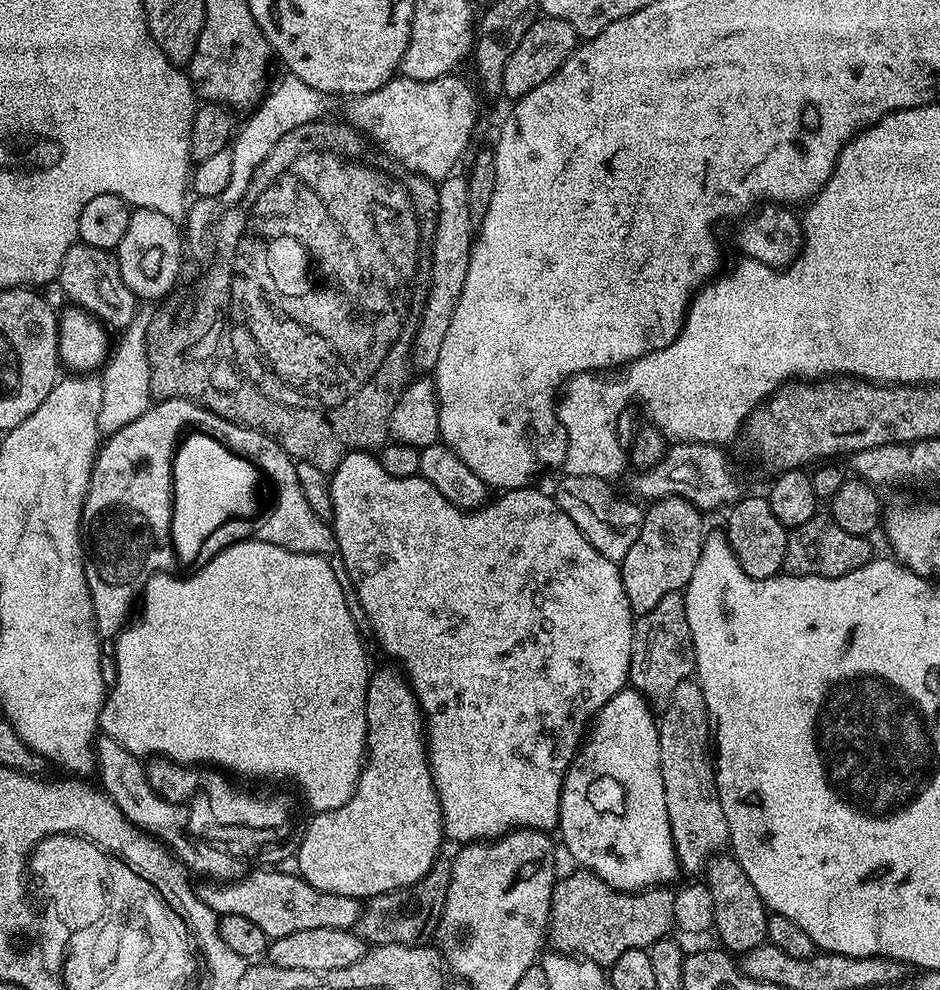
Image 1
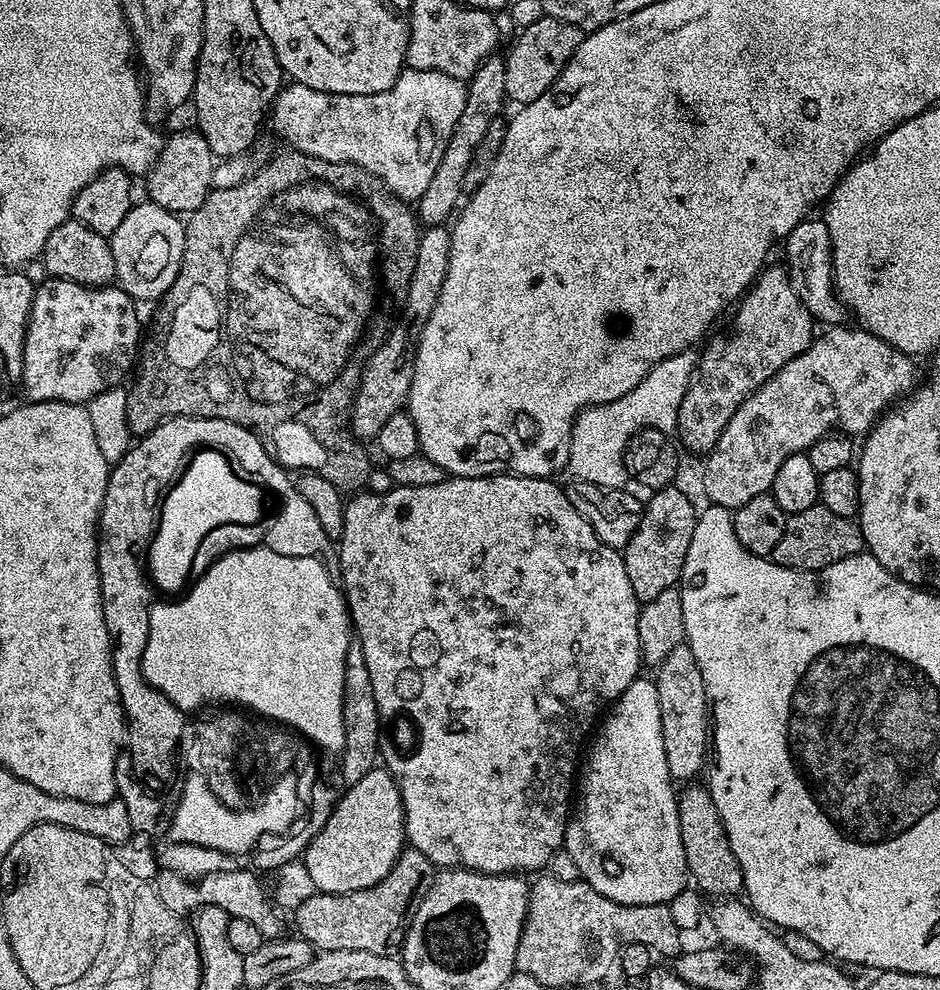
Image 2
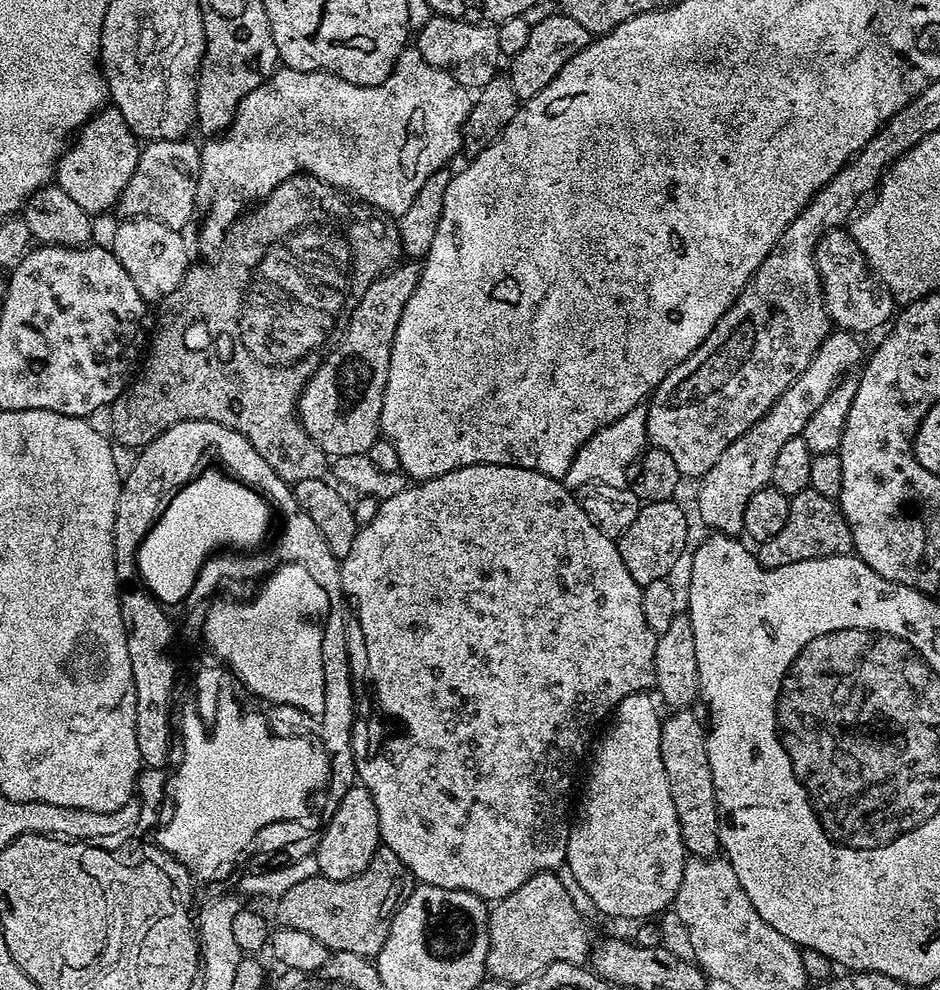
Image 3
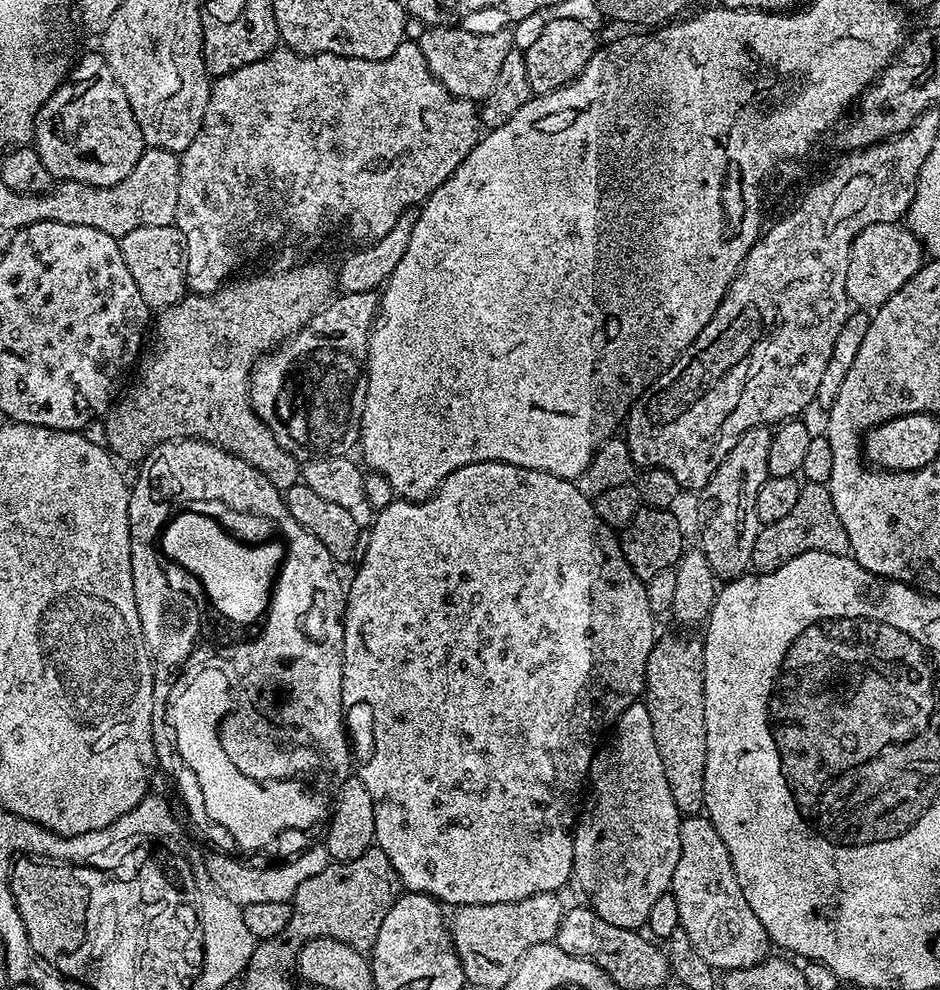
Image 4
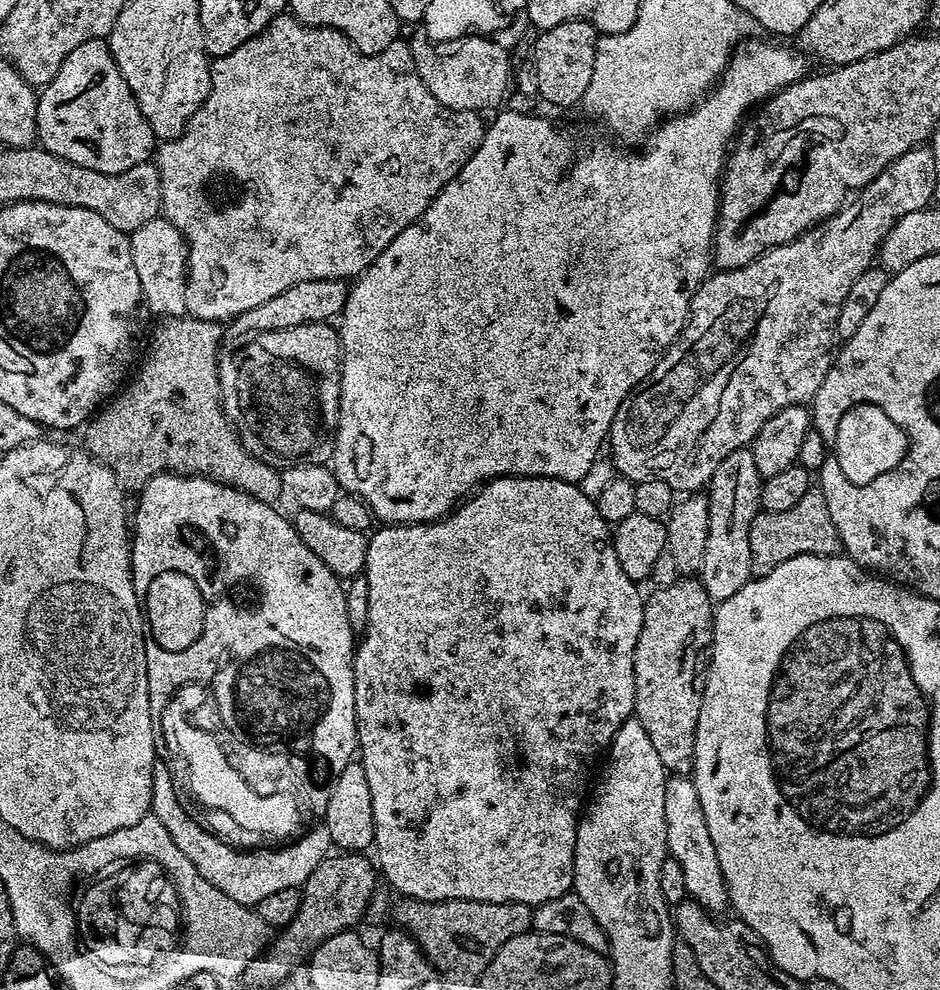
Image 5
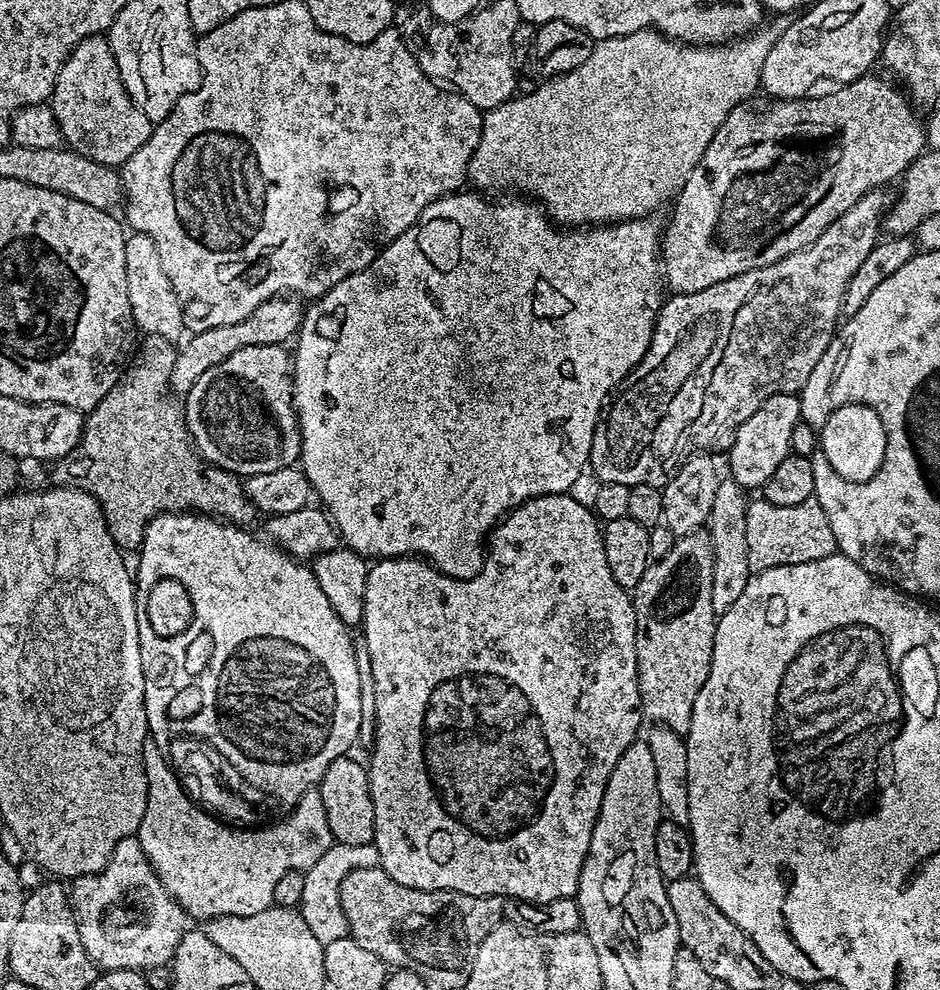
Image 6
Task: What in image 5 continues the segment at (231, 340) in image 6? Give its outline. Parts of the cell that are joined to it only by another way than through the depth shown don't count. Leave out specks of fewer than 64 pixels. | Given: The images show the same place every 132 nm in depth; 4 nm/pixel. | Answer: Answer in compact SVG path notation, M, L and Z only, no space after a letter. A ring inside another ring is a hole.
M311 280L310 282L298 282L294 286L290 286L286 290L282 290L282 294L278 294L274 298L270 298L270 302L262 302L258 306L254 306L250 310L246 310L241 316L237 316L235 320L227 325L226 332L232 336L244 336L240 338L248 338L253 334L262 332L273 332L274 330L290 330L290 326L302 326L303 324L323 324L332 322L339 317L344 311L344 303L348 297L349 285L343 280Z

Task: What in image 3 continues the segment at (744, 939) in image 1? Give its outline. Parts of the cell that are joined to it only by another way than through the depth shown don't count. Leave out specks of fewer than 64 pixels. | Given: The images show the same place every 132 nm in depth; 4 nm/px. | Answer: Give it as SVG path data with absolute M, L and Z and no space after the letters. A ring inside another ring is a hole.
M691 707L673 711L672 716L665 715L660 726L660 749L662 750L662 766L666 766L666 778L670 782L670 798L674 798L674 814L678 814L678 826L682 834L685 853L693 857L715 857L721 851L720 819L716 809L716 791L714 778L710 774L710 758L708 757L708 737L703 719L696 720Z

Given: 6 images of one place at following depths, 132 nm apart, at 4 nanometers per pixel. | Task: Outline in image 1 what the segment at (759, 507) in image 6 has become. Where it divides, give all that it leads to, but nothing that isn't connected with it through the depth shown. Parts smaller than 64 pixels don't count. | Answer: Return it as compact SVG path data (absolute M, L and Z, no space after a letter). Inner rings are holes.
M818 514L810 518L810 522L802 522L802 526L789 531L783 571L790 576L838 578L842 574L850 574L850 570L858 570L858 566L866 566L873 560L872 542L869 537L842 530L842 526L838 526L838 522L834 522L831 515Z

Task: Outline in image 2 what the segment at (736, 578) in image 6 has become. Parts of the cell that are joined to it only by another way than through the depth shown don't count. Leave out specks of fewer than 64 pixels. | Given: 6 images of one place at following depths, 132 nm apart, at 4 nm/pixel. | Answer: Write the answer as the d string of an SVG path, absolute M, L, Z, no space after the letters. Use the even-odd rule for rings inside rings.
M825 327L825 332L821 331L805 352L786 362L778 374L754 390L746 402L734 410L734 418L726 422L726 430L722 430L718 442L706 456L708 465L704 468L704 492L711 503L735 510L750 502L750 498L765 495L772 487L774 474L778 474L786 458L799 452L807 453L811 444L837 430L849 438L863 437L901 397L917 387L917 361L913 357L863 327L848 327Z

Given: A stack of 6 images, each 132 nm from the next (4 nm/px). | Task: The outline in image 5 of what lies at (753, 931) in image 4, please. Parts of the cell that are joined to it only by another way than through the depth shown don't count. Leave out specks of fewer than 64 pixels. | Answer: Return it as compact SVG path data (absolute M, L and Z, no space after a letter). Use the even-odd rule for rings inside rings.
M673 775L669 777L665 793L666 838L669 855L682 866L686 879L687 895L699 902L713 914L729 905L728 892L721 866L718 863L711 841L710 830L706 830L706 814L698 799L697 786L691 777Z

